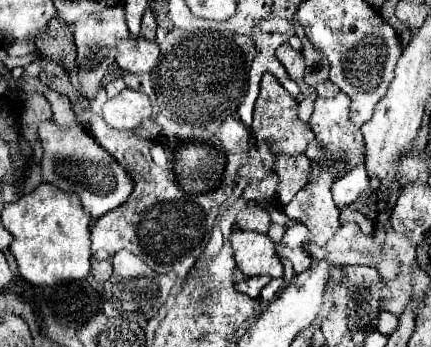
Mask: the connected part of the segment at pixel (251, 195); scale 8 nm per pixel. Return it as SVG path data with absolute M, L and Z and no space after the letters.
M268 175L262 181L258 181L255 186L248 186L243 191L243 197L248 201L261 202L270 199L276 193L278 187L278 177L276 175Z

